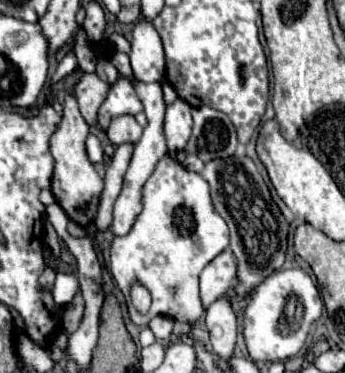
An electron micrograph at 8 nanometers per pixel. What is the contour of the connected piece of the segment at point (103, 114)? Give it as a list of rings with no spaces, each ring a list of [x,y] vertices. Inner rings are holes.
[[[119,77],[111,85],[107,99],[99,107],[99,113],[97,113],[99,117],[97,119],[99,119],[101,129],[107,131],[111,119],[115,119],[119,115],[137,115],[139,111],[143,111],[143,105],[141,105],[141,101],[137,101],[133,81],[125,79],[125,77]]]

